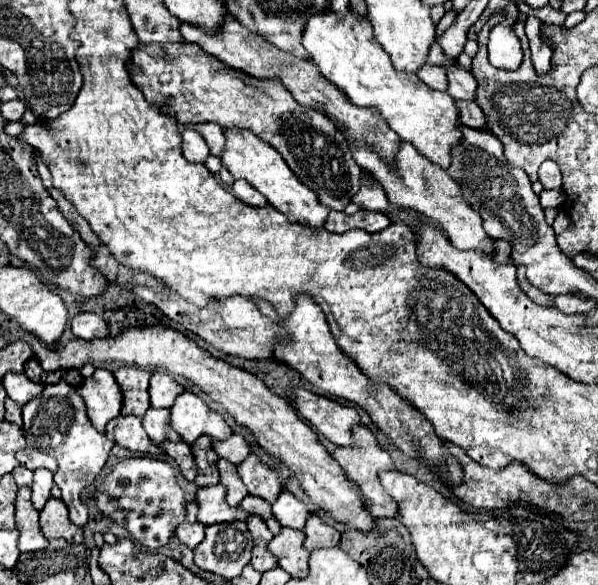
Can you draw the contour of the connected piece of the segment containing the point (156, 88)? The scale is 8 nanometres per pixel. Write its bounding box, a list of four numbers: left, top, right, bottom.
[127,43,361,211]

